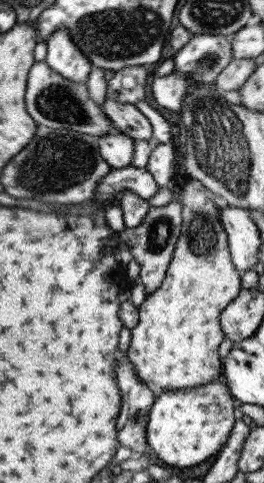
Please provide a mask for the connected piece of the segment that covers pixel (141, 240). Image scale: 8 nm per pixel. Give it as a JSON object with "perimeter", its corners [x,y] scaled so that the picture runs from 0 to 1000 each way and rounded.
{"perimeter":[[[682,412],[655,414],[629,427],[568,429],[545,455],[511,470],[477,470],[455,484],[455,499],[489,509],[504,532],[530,549],[530,567],[523,586],[542,588],[557,609],[591,605],[614,584],[625,580],[659,516],[667,513],[693,462],[686,441],[689,422]]]}

